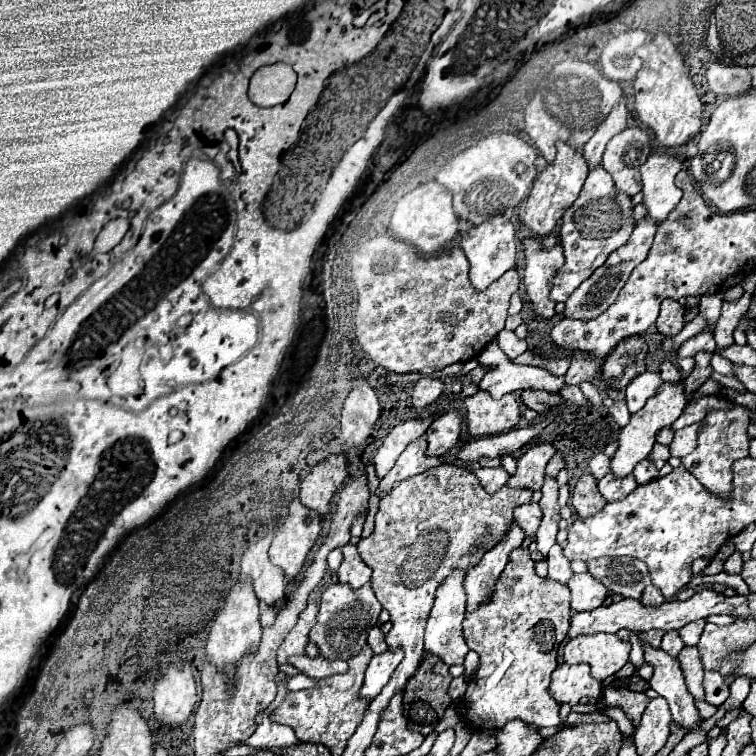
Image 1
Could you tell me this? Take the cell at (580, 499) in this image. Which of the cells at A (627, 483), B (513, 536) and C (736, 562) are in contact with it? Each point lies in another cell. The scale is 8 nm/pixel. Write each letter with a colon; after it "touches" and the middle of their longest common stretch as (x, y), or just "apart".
A: touches (600, 493)
B: apart
C: apart

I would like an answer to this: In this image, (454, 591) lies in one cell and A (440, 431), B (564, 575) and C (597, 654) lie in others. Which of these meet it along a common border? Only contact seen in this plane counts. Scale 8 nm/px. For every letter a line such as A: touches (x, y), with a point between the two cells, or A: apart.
A: apart
B: apart
C: apart

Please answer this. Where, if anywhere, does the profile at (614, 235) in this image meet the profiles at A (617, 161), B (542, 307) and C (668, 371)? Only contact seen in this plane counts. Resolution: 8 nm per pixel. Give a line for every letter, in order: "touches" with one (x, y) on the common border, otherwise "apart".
A: touches (613, 182)
B: touches (556, 273)
C: apart

